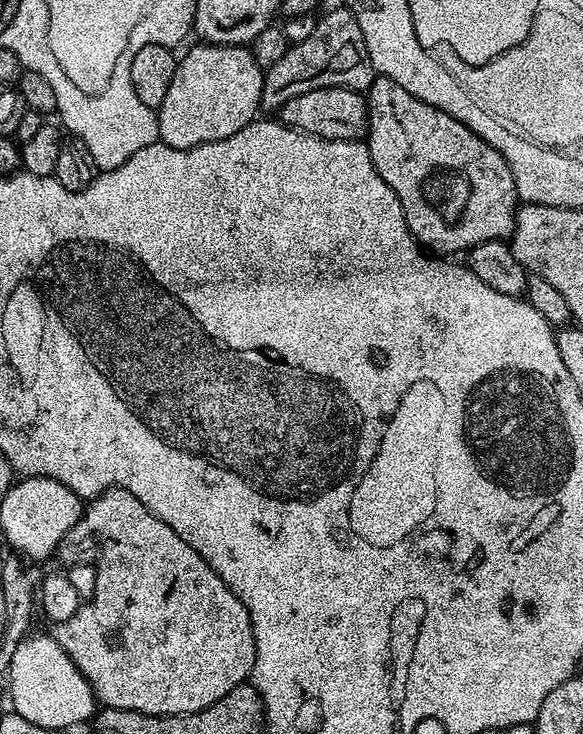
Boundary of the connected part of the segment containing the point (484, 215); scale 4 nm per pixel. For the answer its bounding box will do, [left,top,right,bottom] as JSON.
[366,76,518,254]

